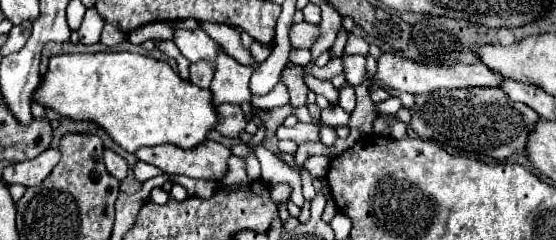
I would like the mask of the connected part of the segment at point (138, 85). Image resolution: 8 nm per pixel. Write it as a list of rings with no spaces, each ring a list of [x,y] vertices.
[[[132,52],[54,56],[34,100],[54,108],[62,116],[96,122],[128,152],[160,144],[192,150],[208,138],[208,132],[216,128],[220,118],[210,90],[182,80],[164,60]]]

